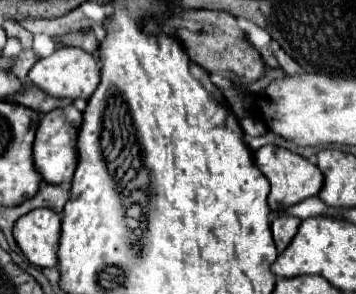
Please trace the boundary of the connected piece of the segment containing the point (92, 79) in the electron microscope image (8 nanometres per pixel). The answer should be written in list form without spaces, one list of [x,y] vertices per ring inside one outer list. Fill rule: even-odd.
[[[64,46],[64,48],[58,48],[48,58],[38,60],[32,66],[32,70],[28,72],[28,78],[34,86],[38,86],[40,90],[44,90],[46,94],[50,94],[54,98],[84,98],[84,100],[88,100],[100,84],[100,66],[94,60],[94,56],[84,52],[82,48]]]

